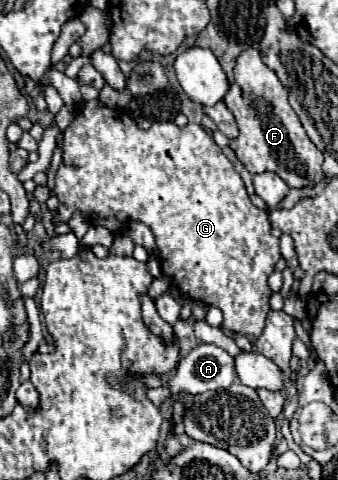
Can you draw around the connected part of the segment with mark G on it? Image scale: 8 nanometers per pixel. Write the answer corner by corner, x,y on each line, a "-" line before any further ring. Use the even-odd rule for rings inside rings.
90,100
86,102
78,114
74,116
72,124
66,128
64,132
64,146
62,146
64,154
62,154
62,164
56,172
56,186
54,192
60,200
60,208
58,212
54,212
56,222
58,220
68,220
76,210
84,212
92,224
100,224
104,228
108,228
114,234
120,234
126,230
126,222
128,220
142,220
144,224
150,226
154,238
156,238
156,246
160,250
160,260
162,260
162,270
166,272
166,276
176,278
176,288
180,290
182,296
186,296
188,300
196,300
196,302
204,302
208,306
216,306
222,310
224,320
222,320
222,328
232,330
232,332
240,332
240,334
252,334
252,336
260,336
264,330
264,320
266,314
270,310
270,288
268,288
268,276
274,272
276,262
280,260
280,250
278,250
278,240
270,234
270,220
268,214
260,208
256,208
244,188
244,182
240,178
240,174
234,170
232,162
224,156
224,152
220,150
220,146
216,146
216,142
212,140
212,134
208,134
202,126
198,124
188,124
184,128
178,128
174,122
154,122
148,130
140,130
136,126
136,122
124,112
124,110
112,110
106,106
100,106
98,100

